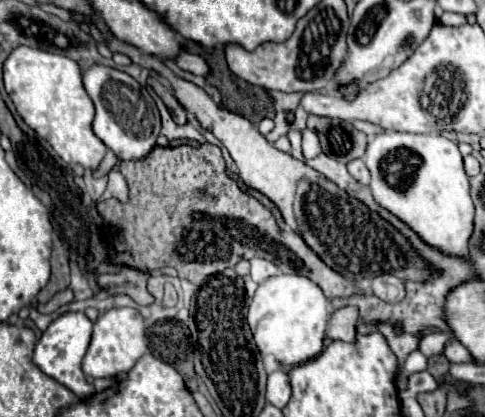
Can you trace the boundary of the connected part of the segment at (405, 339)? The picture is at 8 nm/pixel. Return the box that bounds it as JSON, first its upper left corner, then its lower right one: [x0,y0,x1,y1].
[357,322,420,367]

